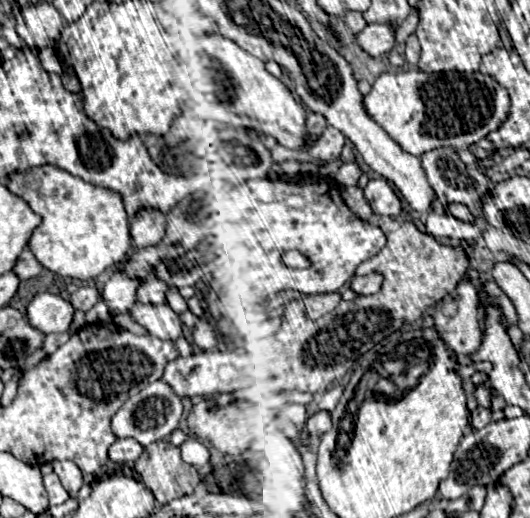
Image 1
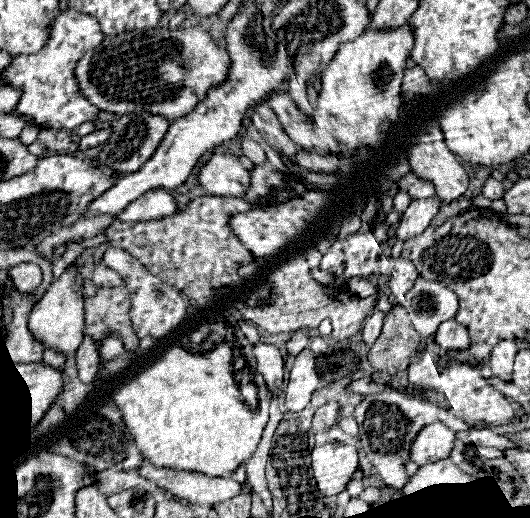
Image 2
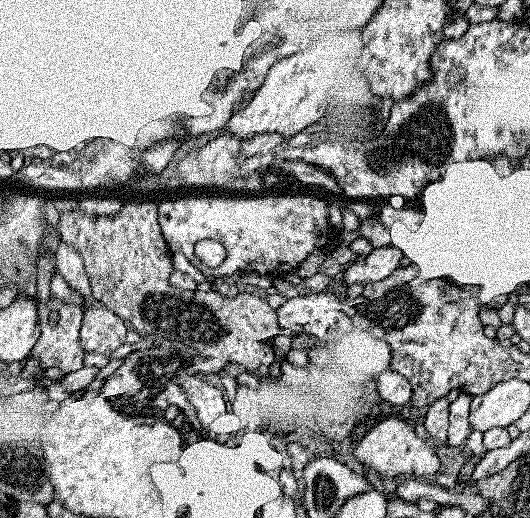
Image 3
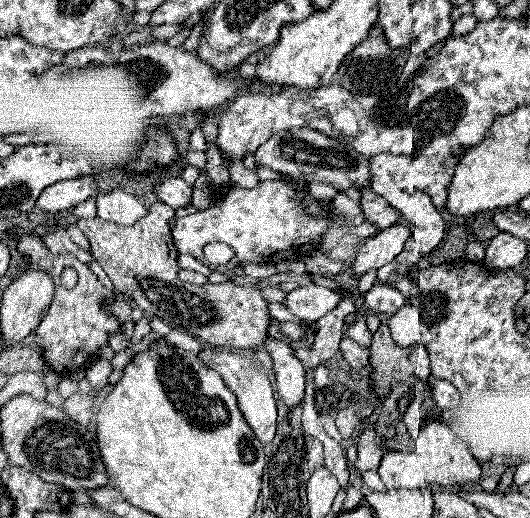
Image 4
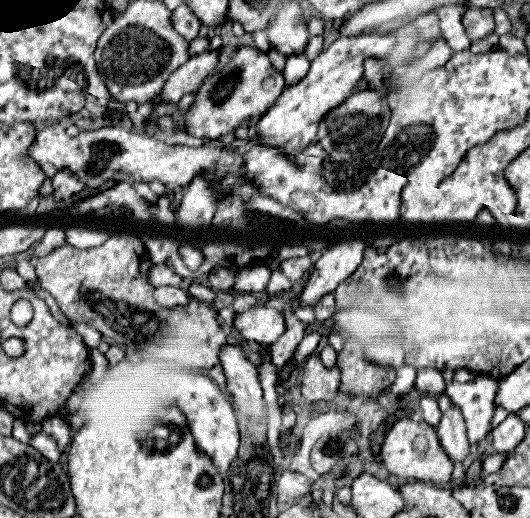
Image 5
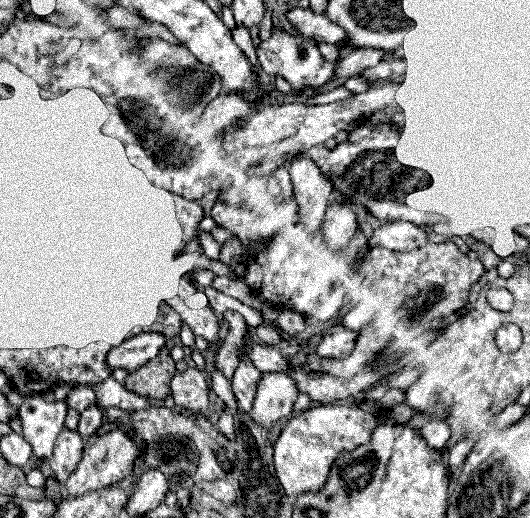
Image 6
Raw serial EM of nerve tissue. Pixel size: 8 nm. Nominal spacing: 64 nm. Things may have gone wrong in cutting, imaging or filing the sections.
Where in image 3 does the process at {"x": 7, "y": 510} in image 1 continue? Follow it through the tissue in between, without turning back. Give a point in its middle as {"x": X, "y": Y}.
{"x": 495, "y": 437}

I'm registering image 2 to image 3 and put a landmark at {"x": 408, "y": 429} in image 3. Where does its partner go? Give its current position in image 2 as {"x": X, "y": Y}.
{"x": 475, "y": 377}

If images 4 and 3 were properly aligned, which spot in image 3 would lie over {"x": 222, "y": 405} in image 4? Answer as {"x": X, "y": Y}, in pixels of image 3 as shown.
{"x": 173, "y": 411}

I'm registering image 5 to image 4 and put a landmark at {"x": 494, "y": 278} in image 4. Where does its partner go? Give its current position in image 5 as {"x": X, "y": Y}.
{"x": 465, "y": 252}

